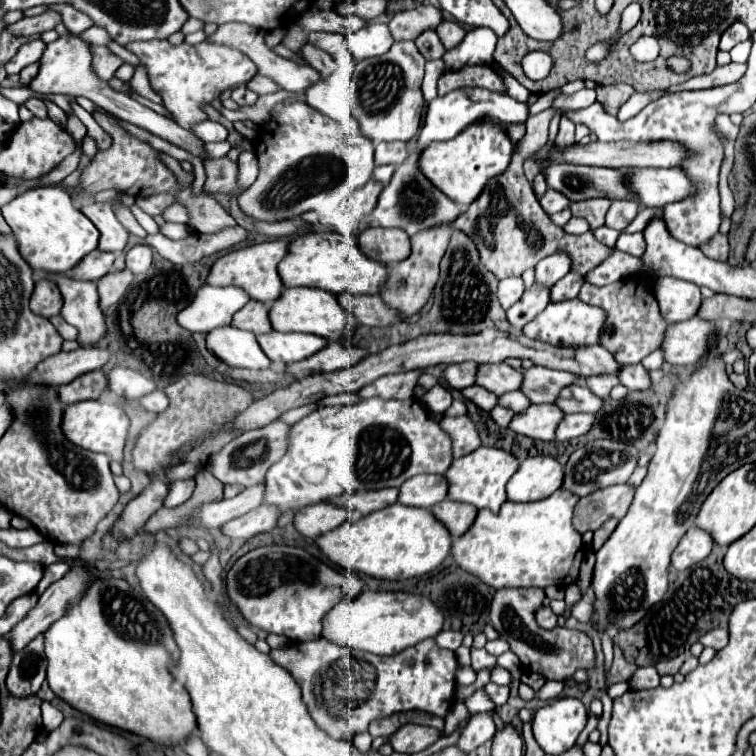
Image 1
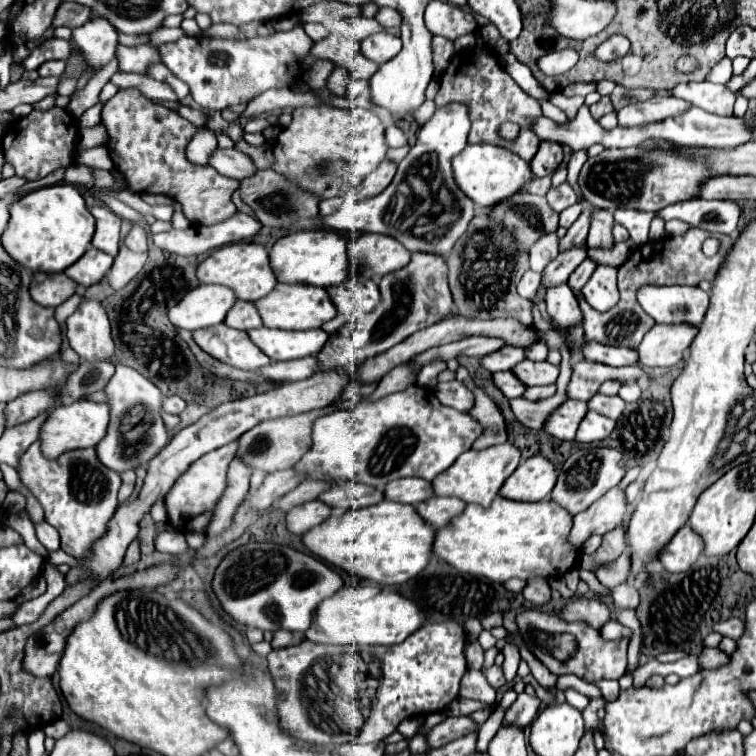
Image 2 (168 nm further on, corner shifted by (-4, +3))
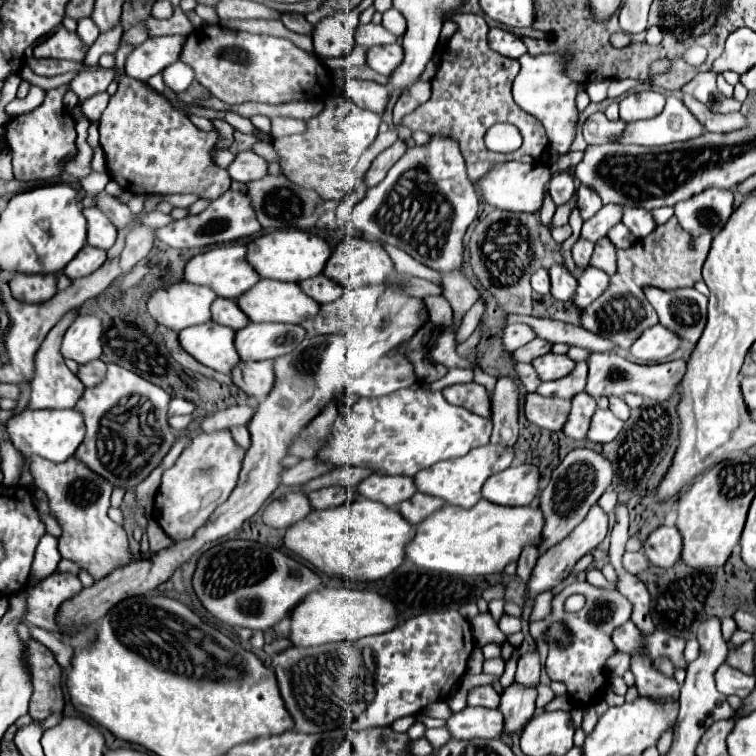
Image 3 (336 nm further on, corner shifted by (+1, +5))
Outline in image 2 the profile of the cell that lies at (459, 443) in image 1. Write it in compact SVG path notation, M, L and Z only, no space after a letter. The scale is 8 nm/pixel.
M475 389L475 407L469 411L469 415L477 423L483 425L483 433L475 439L473 449L485 449L485 447L507 441L503 415L497 409L497 405L493 403L493 399L489 395L485 395L481 389Z

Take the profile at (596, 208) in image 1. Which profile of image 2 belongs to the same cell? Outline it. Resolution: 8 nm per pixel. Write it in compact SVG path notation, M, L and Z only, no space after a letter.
M593 209L587 245L589 247L611 247L613 245L611 227L613 227L613 213L603 211L603 209Z

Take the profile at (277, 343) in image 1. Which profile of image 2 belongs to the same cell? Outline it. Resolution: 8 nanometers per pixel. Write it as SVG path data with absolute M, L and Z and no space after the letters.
M267 327L249 331L249 337L273 361L291 361L307 355L317 355L329 339L323 329L283 331Z

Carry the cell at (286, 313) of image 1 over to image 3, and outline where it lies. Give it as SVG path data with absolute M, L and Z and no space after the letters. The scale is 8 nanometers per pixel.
M260 279L258 285L238 297L236 303L254 323L302 323L306 317L318 313L318 303L306 297L306 293L298 289L298 283L274 279Z

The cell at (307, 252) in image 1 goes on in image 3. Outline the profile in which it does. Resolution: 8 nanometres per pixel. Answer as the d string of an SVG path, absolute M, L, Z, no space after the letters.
M272 231L266 233L254 241L250 241L246 253L246 261L252 265L254 271L258 271L260 277L264 279L278 279L278 281L304 281L308 277L316 277L322 273L326 265L326 257L330 257L332 249L324 239L318 235L306 233L306 231Z

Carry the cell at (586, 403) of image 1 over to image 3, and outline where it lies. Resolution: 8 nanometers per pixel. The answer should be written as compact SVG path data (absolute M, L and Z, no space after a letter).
M610 397L610 411L620 417L620 419L628 419L630 417L630 407L626 405L624 399L618 399L618 397Z

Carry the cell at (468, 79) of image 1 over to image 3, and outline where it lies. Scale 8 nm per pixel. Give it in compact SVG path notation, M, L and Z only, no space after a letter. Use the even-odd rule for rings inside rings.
M456 13L454 17L452 17L456 23L458 23L458 31L452 35L452 39L448 41L448 47L446 47L446 51L444 51L444 55L442 55L442 63L440 63L440 67L438 67L438 71L436 71L436 75L434 75L434 79L430 81L430 85L432 85L432 95L430 95L430 99L426 101L426 103L422 103L416 111L412 111L410 115L406 115L406 117L410 117L410 119L414 119L414 129L412 131L426 131L428 135L434 135L434 137L450 137L450 139L454 139L454 141L458 141L458 145L460 145L460 153L464 155L464 161L466 161L466 169L468 169L468 179L472 181L472 183L478 183L494 165L498 165L498 163L504 163L504 161L522 161L522 163L540 163L542 161L542 155L546 153L546 149L548 149L548 137L546 137L546 131L544 131L544 127L542 127L542 123L538 121L538 119L534 119L532 115L528 115L526 111L522 111L522 109L518 109L518 105L514 103L514 99L512 99L512 81L514 81L514 77L518 75L518 71L520 71L520 63L516 61L516 59L508 59L508 57L502 57L502 55L498 55L498 53L494 53L490 47L488 47L488 41L486 41L486 35L488 35L488 25L486 25L486 21L484 21L484 17L482 15L470 15L470 13ZM496 123L510 123L510 125L514 125L514 127L518 127L518 131L520 131L520 135L522 135L522 139L524 139L524 143L522 143L522 147L518 149L518 151L514 151L514 153L508 153L508 155L500 155L500 153L492 153L492 151L488 151L486 147L484 147L484 135L486 135L486 131L492 127L492 125L496 125Z

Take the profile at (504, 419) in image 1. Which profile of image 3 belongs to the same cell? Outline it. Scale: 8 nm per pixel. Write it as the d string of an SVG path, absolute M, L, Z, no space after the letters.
M530 393L526 395L524 409L530 423L544 429L552 429L552 431L562 431L570 415L570 401Z

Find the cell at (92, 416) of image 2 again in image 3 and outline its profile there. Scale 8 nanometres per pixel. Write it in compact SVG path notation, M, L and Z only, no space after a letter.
M24 409L22 413L16 413L6 421L6 431L10 435L12 445L22 455L26 455L26 457L38 455L38 457L44 457L54 463L64 463L66 459L70 459L86 435L86 429L82 425L82 415L78 415L74 409L62 409L62 411Z

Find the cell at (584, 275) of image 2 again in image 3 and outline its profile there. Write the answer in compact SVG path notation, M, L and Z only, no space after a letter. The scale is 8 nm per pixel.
M578 239L572 247L572 259L578 267L586 267L588 261L590 261L590 255L594 251L594 243L592 241L586 241L586 239Z

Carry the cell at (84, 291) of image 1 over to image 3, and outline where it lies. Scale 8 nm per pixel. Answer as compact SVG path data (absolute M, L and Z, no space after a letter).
M78 315L62 339L64 359L74 359L78 365L100 359L102 355L102 323L94 315Z

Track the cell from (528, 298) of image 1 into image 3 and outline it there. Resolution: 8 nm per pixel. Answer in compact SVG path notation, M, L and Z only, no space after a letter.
M604 205L594 217L590 217L588 221L584 221L584 227L582 227L582 235L580 237L586 237L588 241L598 241L602 237L606 237L606 233L618 225L622 221L622 211L624 207L622 205Z

